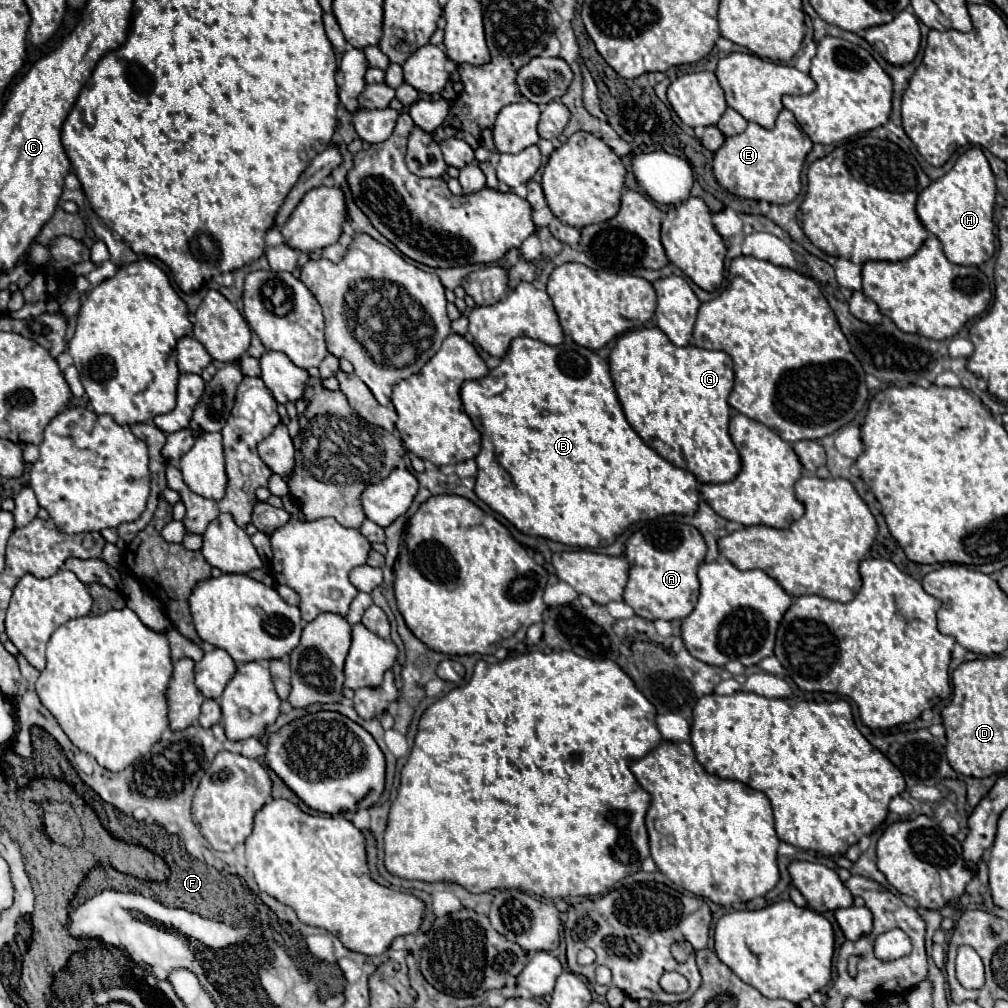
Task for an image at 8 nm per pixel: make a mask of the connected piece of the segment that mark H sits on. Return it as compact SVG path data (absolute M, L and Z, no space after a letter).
M969 148L959 156L955 166L931 182L917 198L917 214L923 226L939 238L949 262L961 266L979 266L995 252L993 206L995 206L995 176L981 148Z

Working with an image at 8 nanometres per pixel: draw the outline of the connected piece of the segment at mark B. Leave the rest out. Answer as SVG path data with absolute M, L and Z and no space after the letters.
M527 336L515 338L511 342L509 352L501 358L501 364L497 368L493 368L485 378L471 380L461 386L461 400L463 400L465 412L469 414L469 418L473 420L475 428L481 434L481 452L475 458L477 466L479 466L475 494L491 510L495 510L497 514L507 518L523 534L541 536L541 538L561 542L567 546L577 546L577 548L605 548L605 546L611 546L617 540L617 536L621 536L635 522L655 520L665 514L693 516L699 508L699 490L697 490L699 480L695 478L695 474L691 474L689 470L677 468L675 464L665 460L661 454L657 454L653 448L649 448L639 438L639 434L629 426L629 422L623 414L623 408L619 404L617 392L615 392L615 386L611 380L609 364L603 358L599 358L593 350L575 344L571 338L565 338L565 342L559 346L549 346L549 344L543 344L543 342L527 338Z

